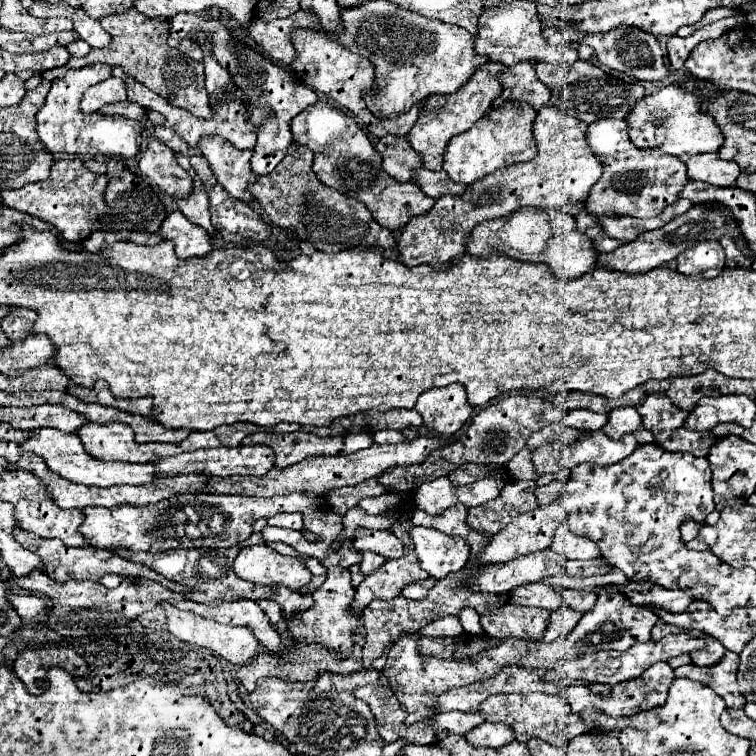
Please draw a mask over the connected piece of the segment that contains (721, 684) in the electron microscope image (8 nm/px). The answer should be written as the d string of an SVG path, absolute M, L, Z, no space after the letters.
M727 651L725 657L709 667L709 669L701 669L697 665L683 665L675 669L675 677L683 677L683 679L693 679L693 681L701 681L703 685L711 687L715 693L719 693L729 709L743 709L745 707L745 697L741 697L739 689L737 689L737 653Z

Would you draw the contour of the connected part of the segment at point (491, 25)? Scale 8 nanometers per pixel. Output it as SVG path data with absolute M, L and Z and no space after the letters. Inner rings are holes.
M513 1L509 5L499 5L497 9L491 7L489 13L483 13L479 21L475 51L479 55L485 55L489 61L499 61L507 67L521 61L545 61L553 65L571 67L575 61L579 61L579 55L575 49L569 49L567 53L563 47L555 47L545 41L541 23L537 17L537 7L531 1Z

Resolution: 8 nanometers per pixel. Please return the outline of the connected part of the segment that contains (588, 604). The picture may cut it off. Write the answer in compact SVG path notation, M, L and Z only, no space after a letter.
M557 589L563 597L563 601L575 609L575 611L583 611L587 613L589 609L593 609L595 601L597 601L597 595L595 593L585 593L585 591L577 591L577 589Z

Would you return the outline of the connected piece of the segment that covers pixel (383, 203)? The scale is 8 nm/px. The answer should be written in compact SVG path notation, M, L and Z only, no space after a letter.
M317 101L309 109L301 111L291 121L293 141L309 147L315 153L313 171L321 183L327 187L359 199L371 211L373 219L391 231L403 229L413 217L429 211L433 207L433 199L429 199L413 181L395 181L381 167L381 155L373 149L367 135L357 127L353 117L345 115L337 107L327 101Z

